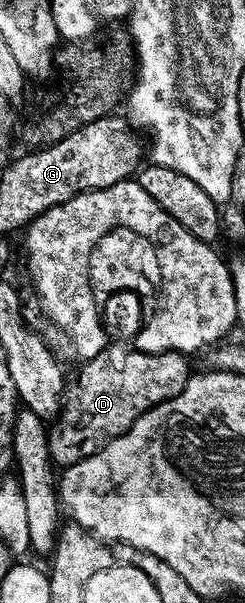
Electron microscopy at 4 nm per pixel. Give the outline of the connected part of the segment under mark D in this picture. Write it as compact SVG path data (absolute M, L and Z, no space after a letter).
M129 348L128 354L121 355L118 362L104 365L105 358L98 356L87 362L76 381L76 386L69 388L66 393L66 407L61 408L56 426L51 426L48 434L49 455L53 466L67 467L77 465L82 459L94 455L108 441L122 435L146 411L156 405L170 400L186 387L190 376L188 370L189 358L182 353L143 353L141 349Z

